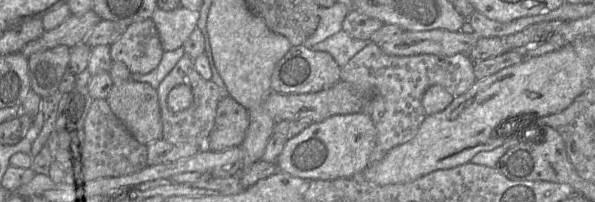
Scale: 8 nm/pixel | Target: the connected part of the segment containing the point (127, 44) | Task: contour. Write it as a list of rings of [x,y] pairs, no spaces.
[[[152,19],[130,25],[122,36],[110,45],[113,62],[123,62],[132,74],[148,74],[156,69],[164,50]]]

